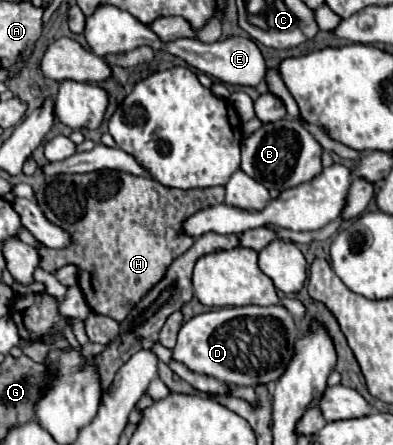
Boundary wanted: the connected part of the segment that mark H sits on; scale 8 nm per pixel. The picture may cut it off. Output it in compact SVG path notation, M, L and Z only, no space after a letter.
M106 170L106 172L90 172L90 174L58 174L36 192L36 200L46 220L64 228L72 238L72 244L62 250L38 248L40 254L38 266L46 272L54 272L54 268L60 268L62 264L72 264L72 262L78 264L80 268L78 284L84 292L88 306L96 314L104 314L122 322L130 314L130 310L166 276L168 266L192 246L194 240L190 240L188 236L178 236L178 224L182 224L186 216L198 212L198 208L222 204L224 186L194 188L182 192L176 188L166 188L148 176L134 176L128 172Z

